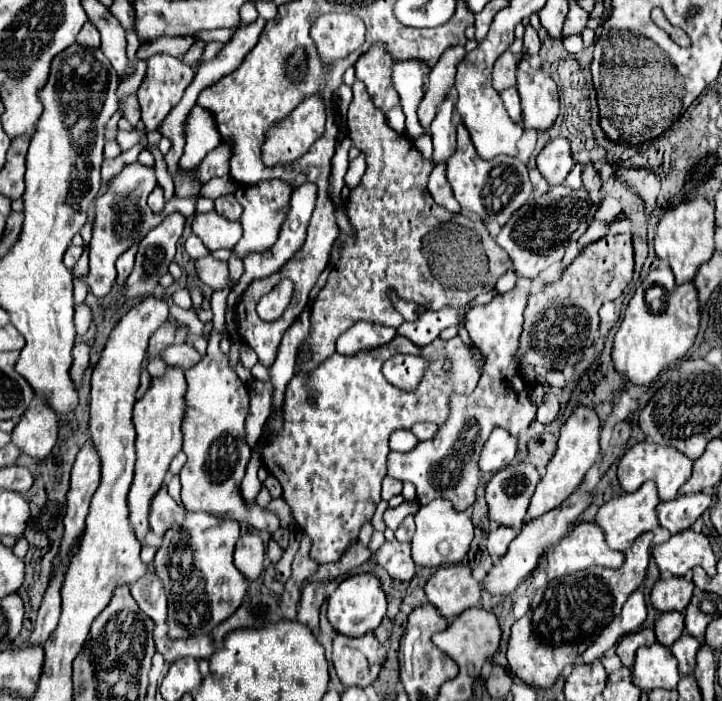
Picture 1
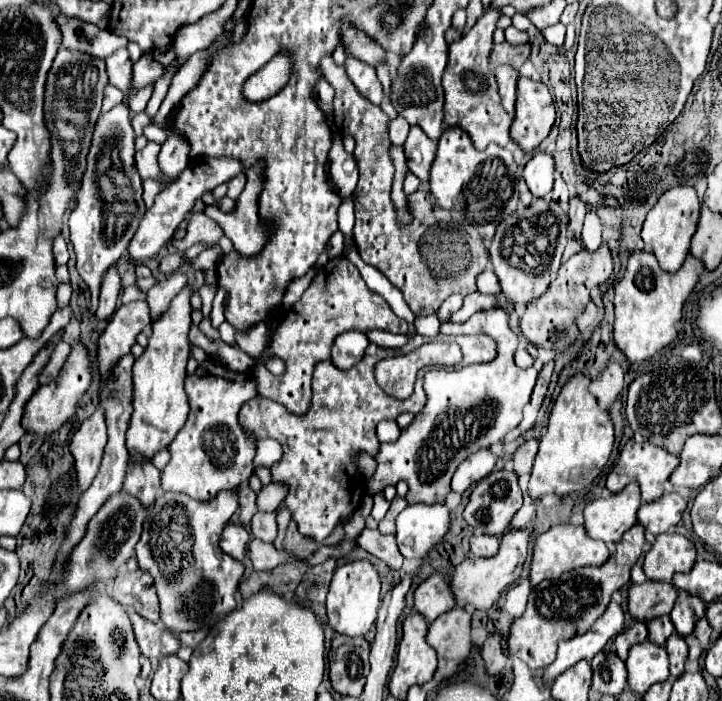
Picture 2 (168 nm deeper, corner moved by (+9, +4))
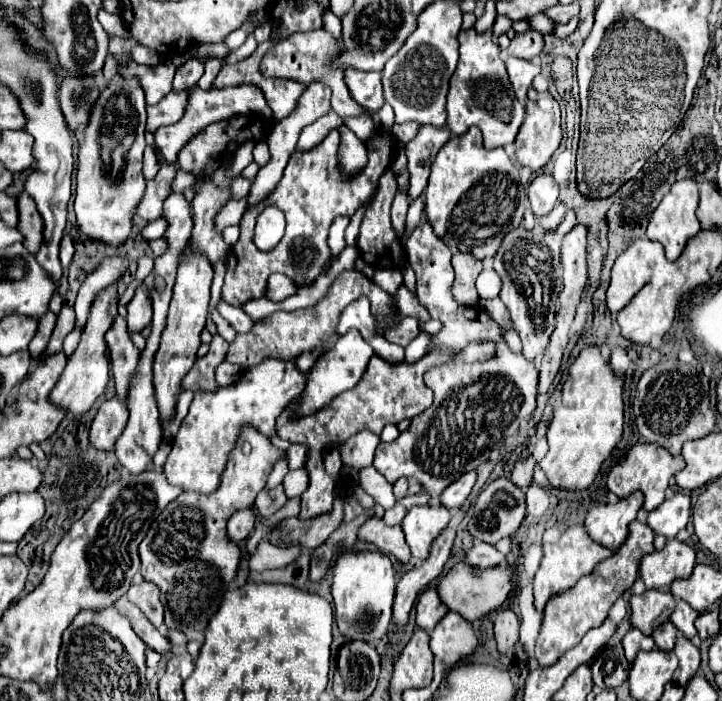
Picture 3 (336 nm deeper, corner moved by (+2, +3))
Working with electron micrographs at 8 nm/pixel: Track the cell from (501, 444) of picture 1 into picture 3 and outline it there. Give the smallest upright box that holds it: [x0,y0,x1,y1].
[441,471,477,509]

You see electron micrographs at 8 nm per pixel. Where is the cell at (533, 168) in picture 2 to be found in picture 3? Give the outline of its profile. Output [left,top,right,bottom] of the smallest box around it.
[529,175,559,219]

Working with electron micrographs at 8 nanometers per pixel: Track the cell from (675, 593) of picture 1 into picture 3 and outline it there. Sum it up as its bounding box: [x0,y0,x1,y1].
[631,591,675,635]

